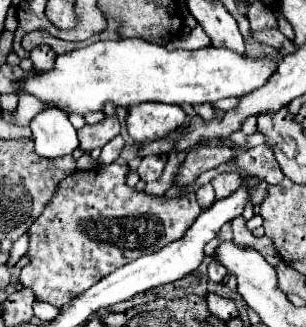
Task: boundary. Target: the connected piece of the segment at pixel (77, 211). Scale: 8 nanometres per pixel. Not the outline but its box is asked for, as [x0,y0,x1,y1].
[20,157,202,309]

